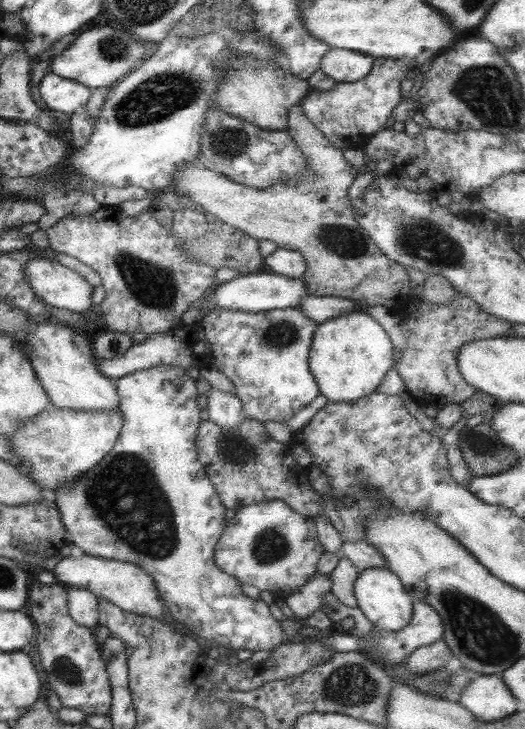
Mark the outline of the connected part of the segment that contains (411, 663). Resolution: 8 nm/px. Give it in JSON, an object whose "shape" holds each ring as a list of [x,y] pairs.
{"shape":[[[444,640],[434,644],[423,645],[407,656],[406,668],[410,674],[422,674],[423,671],[432,672],[444,666],[453,654]]]}

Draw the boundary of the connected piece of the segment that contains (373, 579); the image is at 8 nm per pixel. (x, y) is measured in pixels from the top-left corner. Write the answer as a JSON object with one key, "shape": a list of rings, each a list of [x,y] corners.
{"shape":[[[369,568],[358,575],[354,583],[357,610],[378,632],[400,631],[413,616],[413,598],[403,588],[402,581],[388,568]]]}

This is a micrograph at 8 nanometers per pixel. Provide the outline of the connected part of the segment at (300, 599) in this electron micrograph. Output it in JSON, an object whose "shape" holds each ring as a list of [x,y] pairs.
{"shape":[[[316,572],[308,579],[308,583],[288,596],[285,601],[296,620],[304,622],[315,610],[318,610],[322,606],[326,592],[331,592],[330,586],[330,577]]]}

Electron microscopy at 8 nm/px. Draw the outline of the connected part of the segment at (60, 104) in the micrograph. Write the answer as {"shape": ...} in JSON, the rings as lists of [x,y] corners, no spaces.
{"shape":[[[48,72],[40,82],[40,94],[48,110],[72,114],[74,110],[86,108],[92,89],[77,81],[67,80]]]}

